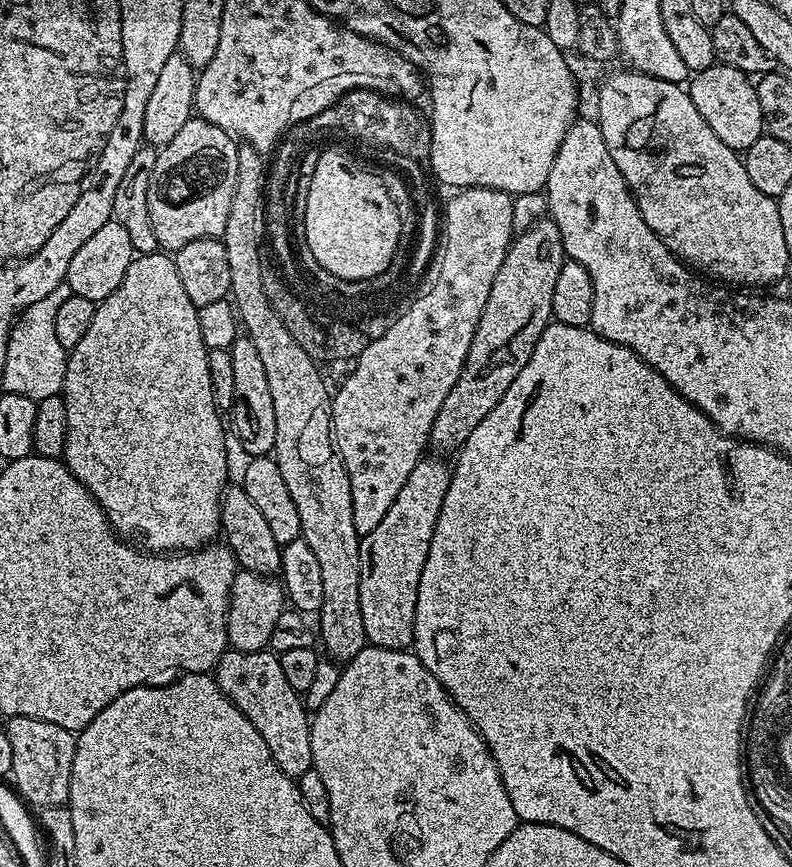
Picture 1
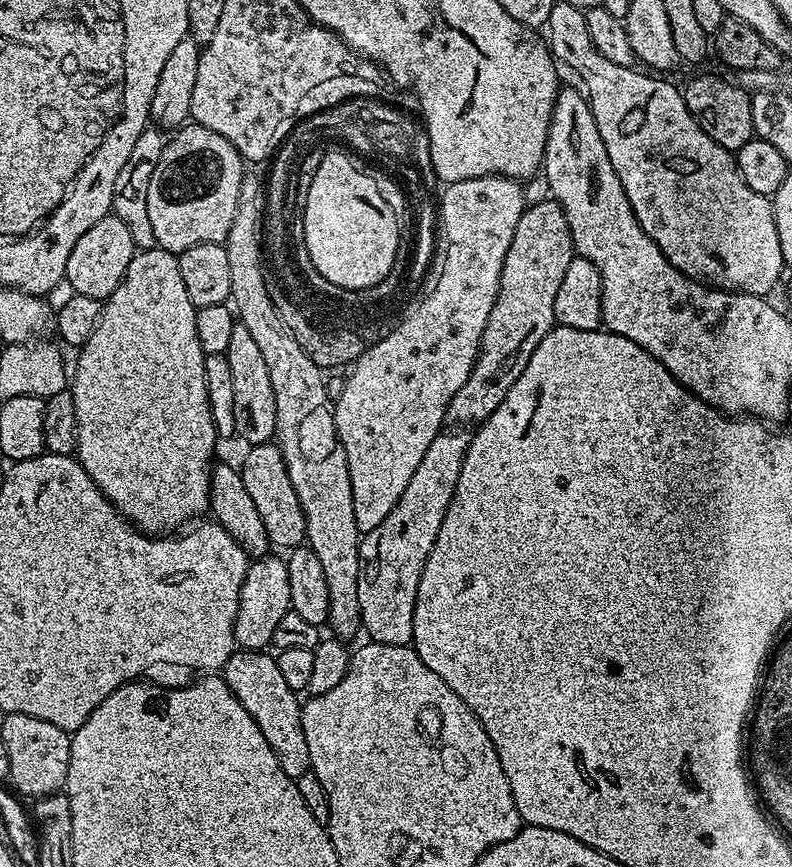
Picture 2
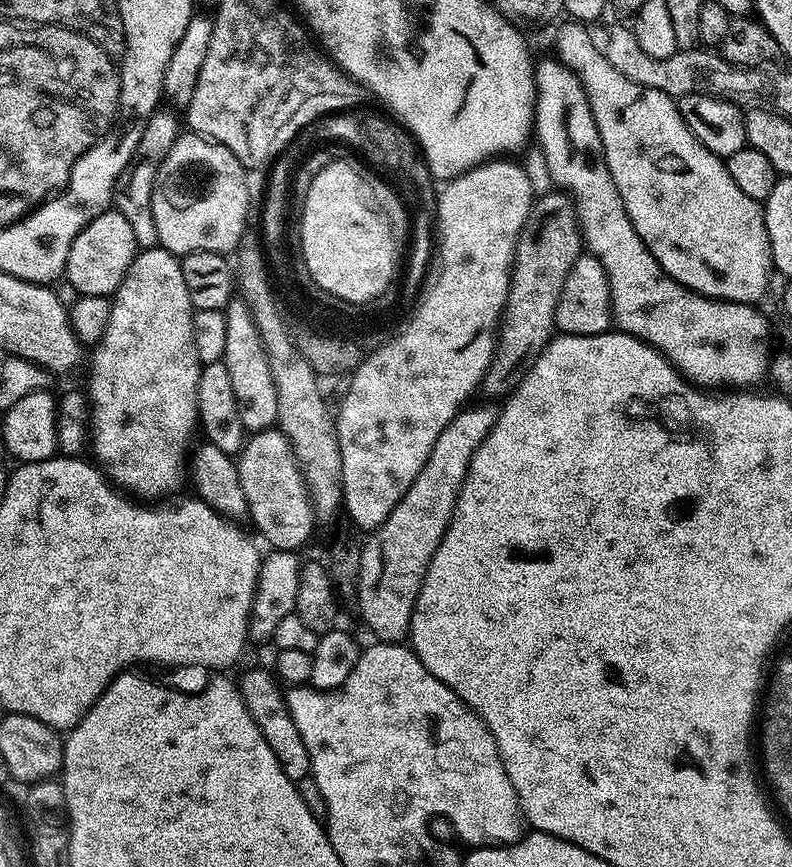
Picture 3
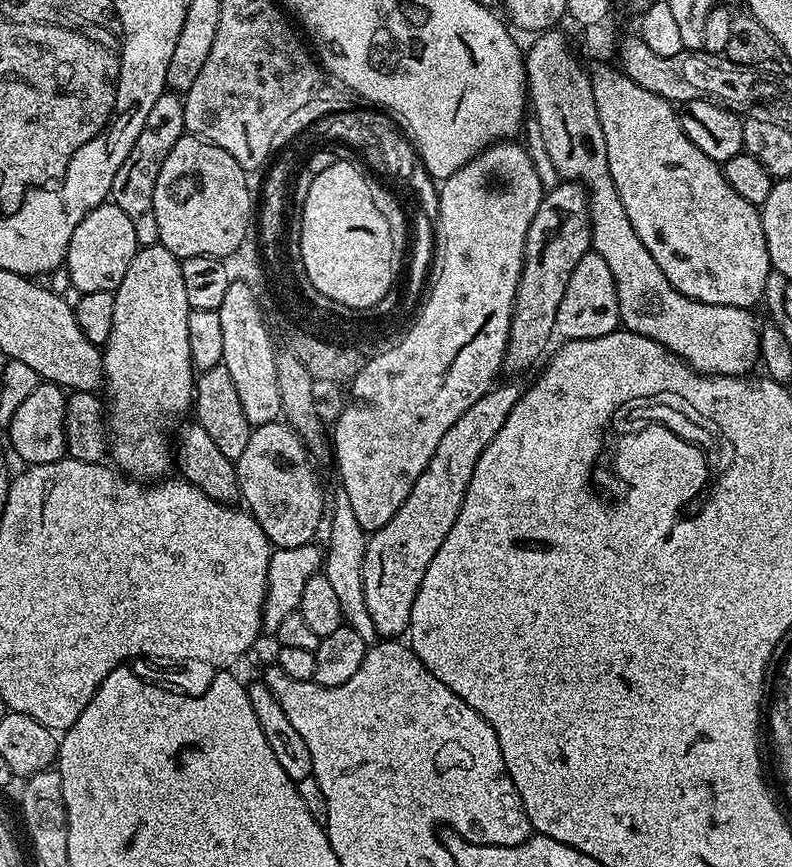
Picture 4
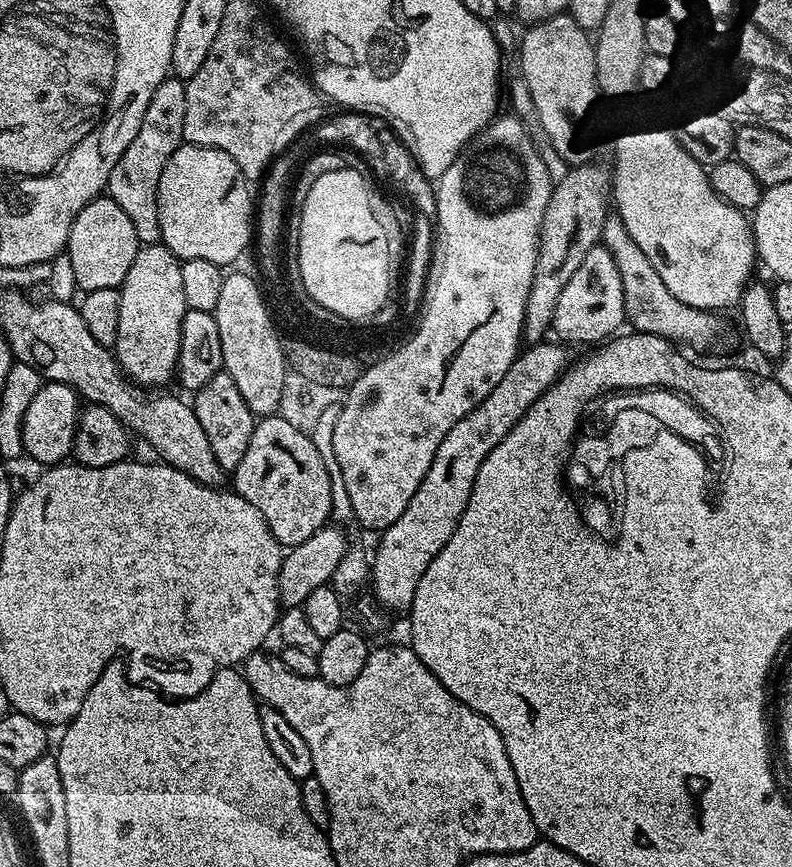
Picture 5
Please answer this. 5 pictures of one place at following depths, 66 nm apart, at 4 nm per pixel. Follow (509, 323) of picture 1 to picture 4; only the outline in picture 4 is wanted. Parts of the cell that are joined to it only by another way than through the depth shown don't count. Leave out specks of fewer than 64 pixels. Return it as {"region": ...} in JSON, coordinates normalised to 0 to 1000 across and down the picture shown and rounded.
{"region":[[[707,210],[701,217],[691,218],[664,270],[662,306],[657,313],[641,398],[636,405],[638,430],[657,429],[693,405],[692,396],[699,392],[702,381],[705,348],[710,348],[710,339],[715,339],[715,325],[720,325],[725,307],[735,302],[746,284],[747,257],[742,250],[739,218],[726,210]]]}

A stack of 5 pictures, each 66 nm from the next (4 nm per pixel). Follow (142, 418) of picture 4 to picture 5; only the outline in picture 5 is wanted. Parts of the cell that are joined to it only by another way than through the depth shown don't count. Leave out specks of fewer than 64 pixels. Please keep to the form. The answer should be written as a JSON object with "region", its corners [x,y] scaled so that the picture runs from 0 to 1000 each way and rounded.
{"region":[[[207,280],[183,281],[152,329],[149,390],[144,409],[163,438],[178,444],[207,443],[223,433],[222,419],[230,394],[230,367],[236,362],[230,339],[230,301]]]}

